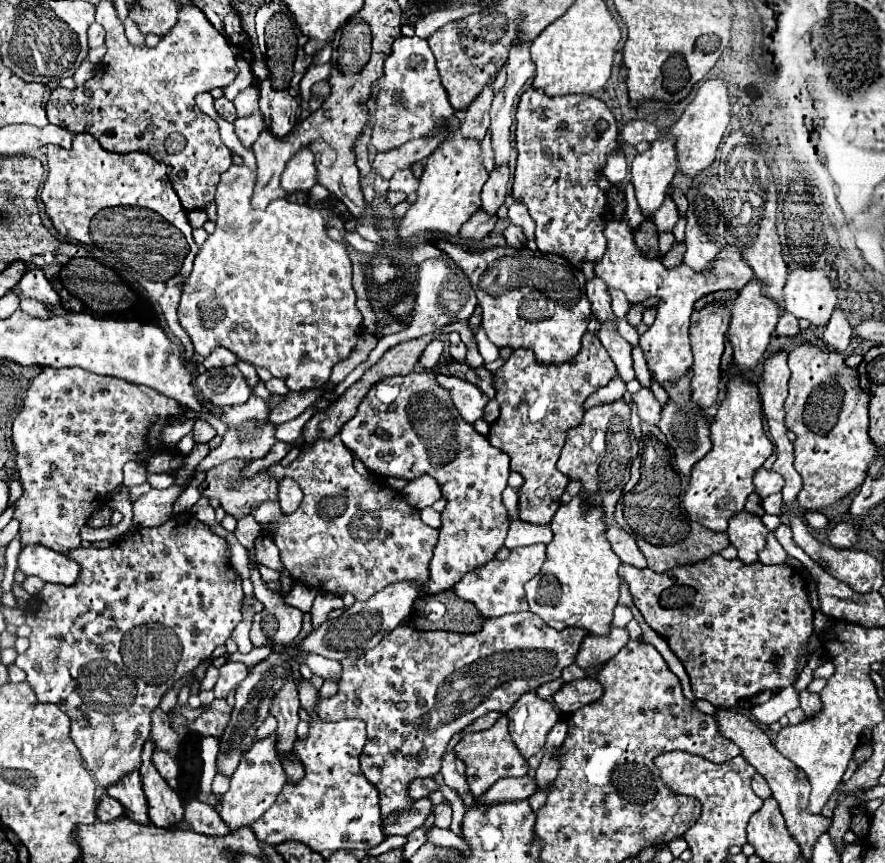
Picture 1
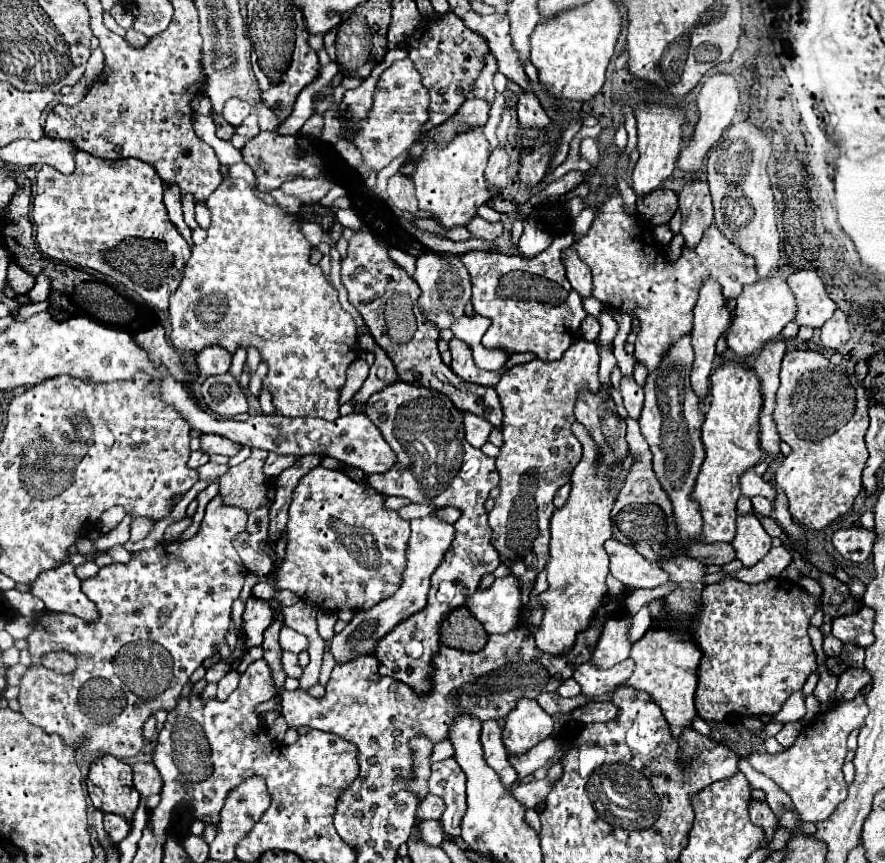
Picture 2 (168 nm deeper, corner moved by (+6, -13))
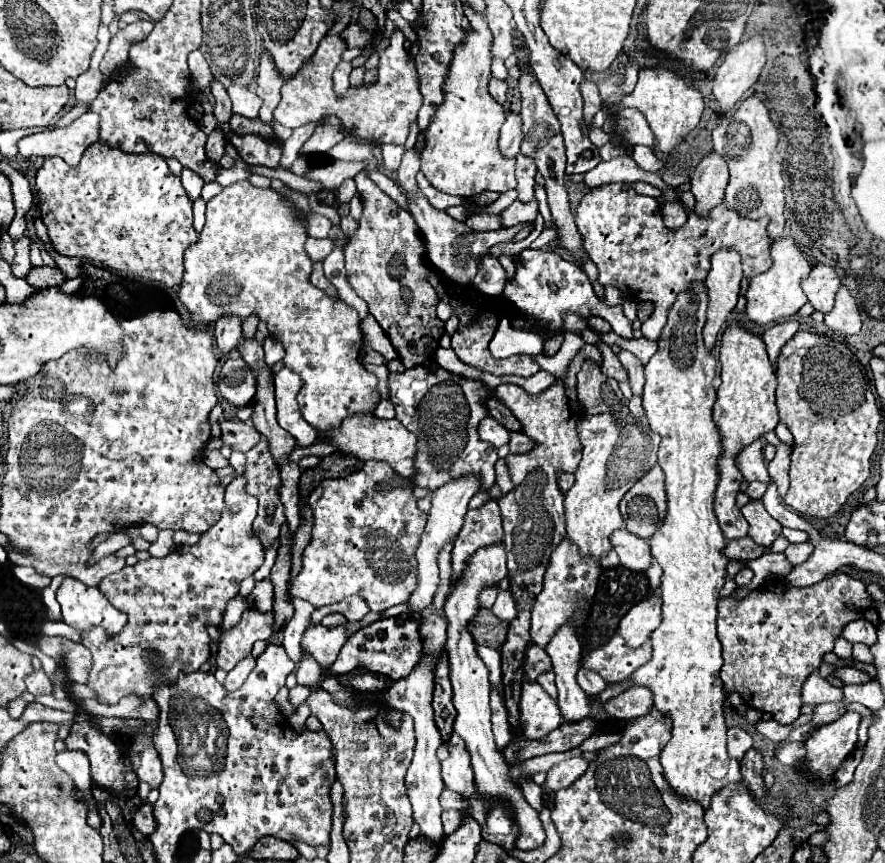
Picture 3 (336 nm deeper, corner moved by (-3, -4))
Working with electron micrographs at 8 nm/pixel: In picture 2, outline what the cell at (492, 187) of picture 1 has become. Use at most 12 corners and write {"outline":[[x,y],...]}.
{"outline":[[505,148],[491,152],[485,168],[487,182],[499,190],[507,186],[509,156]]}

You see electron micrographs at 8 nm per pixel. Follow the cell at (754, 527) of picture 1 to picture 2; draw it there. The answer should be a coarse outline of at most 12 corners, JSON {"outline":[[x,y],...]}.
{"outline":[[755,514],[737,516],[733,546],[743,566],[771,550]]}

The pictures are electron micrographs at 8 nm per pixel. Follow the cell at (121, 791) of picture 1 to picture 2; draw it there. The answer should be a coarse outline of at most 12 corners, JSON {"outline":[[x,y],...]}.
{"outline":[[111,754],[85,784],[97,810],[129,822],[141,796],[129,764]]}

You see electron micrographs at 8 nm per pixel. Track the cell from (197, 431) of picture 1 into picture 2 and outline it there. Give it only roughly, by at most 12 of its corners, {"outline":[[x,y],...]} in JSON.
{"outline":[[201,436],[207,454],[235,456],[241,446],[217,436]]}

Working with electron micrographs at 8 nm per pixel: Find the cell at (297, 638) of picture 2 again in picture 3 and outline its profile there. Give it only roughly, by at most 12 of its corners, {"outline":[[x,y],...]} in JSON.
{"outline":[[312,625],[302,649],[322,669],[336,661],[346,643],[344,625]]}

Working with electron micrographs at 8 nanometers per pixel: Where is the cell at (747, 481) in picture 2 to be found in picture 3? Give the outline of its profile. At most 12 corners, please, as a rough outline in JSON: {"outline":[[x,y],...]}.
{"outline":[[758,439],[738,455],[744,479],[772,483]]}

